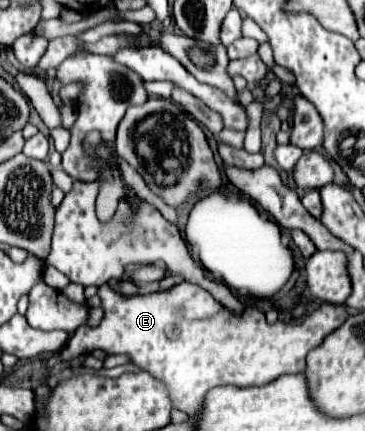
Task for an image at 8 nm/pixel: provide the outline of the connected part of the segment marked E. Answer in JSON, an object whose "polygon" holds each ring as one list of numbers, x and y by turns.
{"polygon":[[108,283,100,287,98,291,102,299,104,319,98,327,78,327,72,337,68,339,66,347,52,355,47,361,47,368,43,381,47,381,51,375,51,369,60,361,70,361,78,357,90,355,94,349,104,349,108,355,128,353,132,357,132,363,160,379,170,397,174,407,184,411,186,415,192,415,198,407,204,395,216,387,216,385,236,385,236,387,252,387,252,385,264,385,268,381,278,379,284,373,302,373,306,367,306,355,314,347,318,347,326,335,330,335,334,329,338,329,346,321,344,307,334,305,320,305,314,313,310,313,300,325,290,323,274,323,268,325,264,319,264,311,248,307,244,315,232,315,224,305,220,305,206,289,192,285,192,283,178,283,166,291,150,293,150,295,132,295,124,297,116,293]]}

